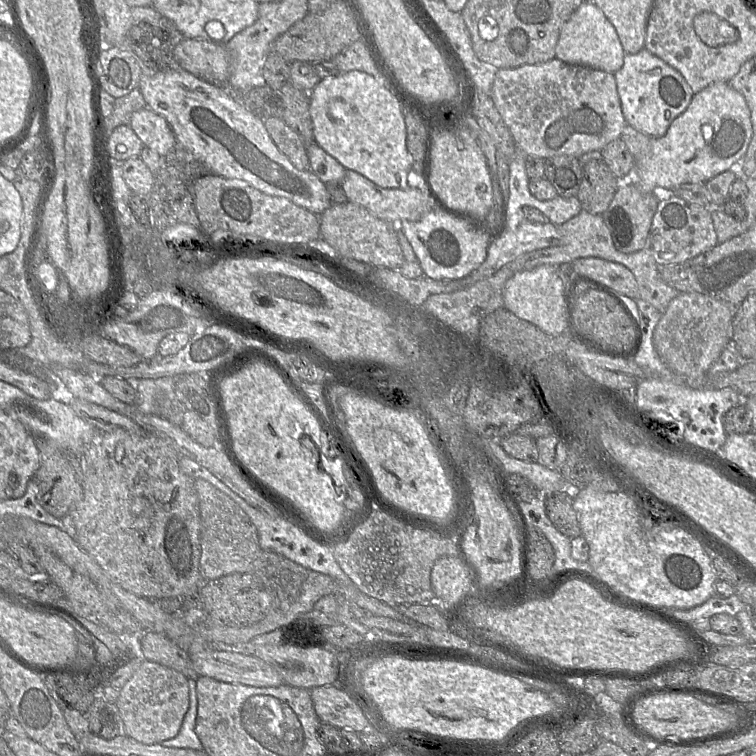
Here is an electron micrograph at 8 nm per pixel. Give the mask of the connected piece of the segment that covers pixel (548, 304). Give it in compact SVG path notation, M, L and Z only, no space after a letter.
M543 264L531 270L519 271L506 281L503 291L506 309L552 335L566 333L565 288L557 266Z

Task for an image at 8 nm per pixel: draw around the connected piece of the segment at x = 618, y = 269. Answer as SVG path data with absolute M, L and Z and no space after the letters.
M595 257L578 258L571 263L578 276L594 279L615 292L639 299L635 276L624 265Z

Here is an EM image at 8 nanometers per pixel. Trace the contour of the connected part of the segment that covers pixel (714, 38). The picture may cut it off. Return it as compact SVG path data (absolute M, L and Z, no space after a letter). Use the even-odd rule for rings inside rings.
M709 11L698 13L693 19L693 27L699 39L713 48L733 43L738 38L732 24Z

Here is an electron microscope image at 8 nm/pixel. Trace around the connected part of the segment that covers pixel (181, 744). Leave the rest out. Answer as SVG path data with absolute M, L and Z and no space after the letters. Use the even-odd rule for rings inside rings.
M188 679L188 686L189 686L189 708L184 717L180 731L174 738L165 740L160 744L166 747L190 748L195 750L202 750L203 745L195 732L195 724L198 709L196 680Z

